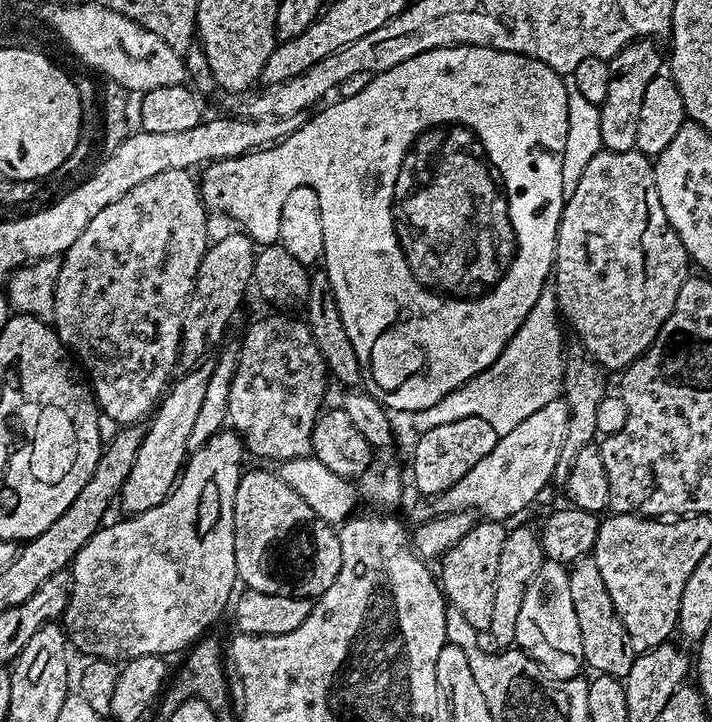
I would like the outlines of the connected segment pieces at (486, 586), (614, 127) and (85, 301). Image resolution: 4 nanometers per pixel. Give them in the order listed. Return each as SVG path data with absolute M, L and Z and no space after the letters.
M480 522L462 538L449 552L442 557L438 580L442 585L442 591L447 603L457 608L475 628L477 633L488 632L490 626L490 614L494 606L494 590L496 589L496 575L498 574L498 554L502 554L502 542L506 535L506 528L500 522Z
M651 39L633 40L608 61L610 86L606 98L599 104L602 122L602 142L609 152L631 152L638 138L638 126L642 118L642 97L650 78L661 75L660 52Z
M163 172L162 174L154 174L154 178L146 178L146 182L134 186L134 190L130 190L122 198L118 198L118 202L110 202L110 206L106 206L106 210L101 210L96 217L90 218L90 226L86 226L86 230L82 230L82 234L78 234L78 242L74 242L74 246L70 246L60 260L60 273L56 280L56 311L54 313L56 335L60 337L65 349L77 361L80 359L88 367L89 377L87 376L87 379L90 381L92 394L96 398L99 411L105 416L114 418L117 426L139 425L159 405L173 379L172 371L177 371L178 368L182 318L186 314L190 294L194 290L198 266L210 243L210 235L208 236L209 213L199 195L188 196L188 178L183 172Z

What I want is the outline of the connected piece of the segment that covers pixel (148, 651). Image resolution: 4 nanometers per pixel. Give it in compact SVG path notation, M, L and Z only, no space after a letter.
M221 430L208 439L202 455L208 460L203 460L200 454L193 455L185 463L176 487L158 506L124 518L128 520L101 527L72 561L66 628L75 643L77 640L86 651L93 652L93 657L112 658L115 652L125 652L128 658L167 657L168 652L187 649L193 642L199 641L199 636L223 614L224 607L227 604L229 607L234 596L232 584L237 583L234 494L242 475L240 459L246 456L246 445L235 431Z

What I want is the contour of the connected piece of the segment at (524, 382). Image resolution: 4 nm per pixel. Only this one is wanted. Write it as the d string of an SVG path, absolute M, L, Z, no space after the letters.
M545 286L538 294L538 302L534 302L530 314L526 314L522 326L518 326L515 334L508 339L508 344L502 350L502 354L498 354L498 358L485 372L478 373L472 380L466 381L461 388L456 388L450 394L446 394L442 402L426 410L411 413L413 433L429 432L434 430L434 426L446 426L446 422L458 422L458 418L482 418L482 422L490 422L490 426L494 426L497 437L502 437L510 430L514 430L514 426L530 418L530 414L535 414L537 410L542 410L542 406L557 400L564 386L564 361L566 359L565 353L560 353L561 316L560 304L556 301L555 287Z

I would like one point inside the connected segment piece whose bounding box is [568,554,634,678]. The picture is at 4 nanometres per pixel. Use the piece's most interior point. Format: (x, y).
(605, 645)

